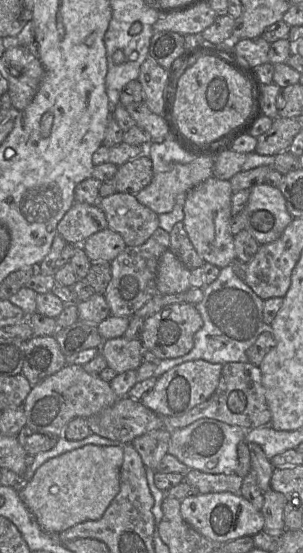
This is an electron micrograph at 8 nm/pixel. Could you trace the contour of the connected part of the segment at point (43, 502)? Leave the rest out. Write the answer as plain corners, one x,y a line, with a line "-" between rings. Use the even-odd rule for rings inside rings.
87,444
53,457
43,463
28,480
18,488
18,493
39,526
48,534
60,532
85,521
98,520
116,497
120,488
120,470
124,459
121,446

